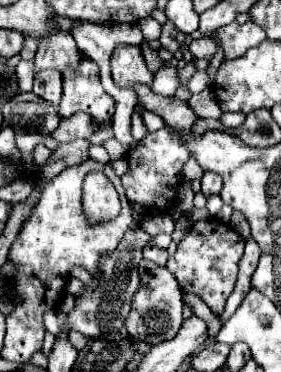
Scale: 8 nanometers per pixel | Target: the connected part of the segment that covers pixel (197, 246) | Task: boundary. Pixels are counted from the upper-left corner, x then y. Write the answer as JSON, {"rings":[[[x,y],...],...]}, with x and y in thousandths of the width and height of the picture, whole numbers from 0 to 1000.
{"rings":[[[762,586],[698,597],[676,624],[641,645],[633,672],[598,694],[591,720],[633,747],[655,790],[712,796],[762,844],[797,839],[804,801],[826,790],[840,742],[847,742],[847,704],[868,677],[868,640],[833,624],[811,602],[776,597]]]}

